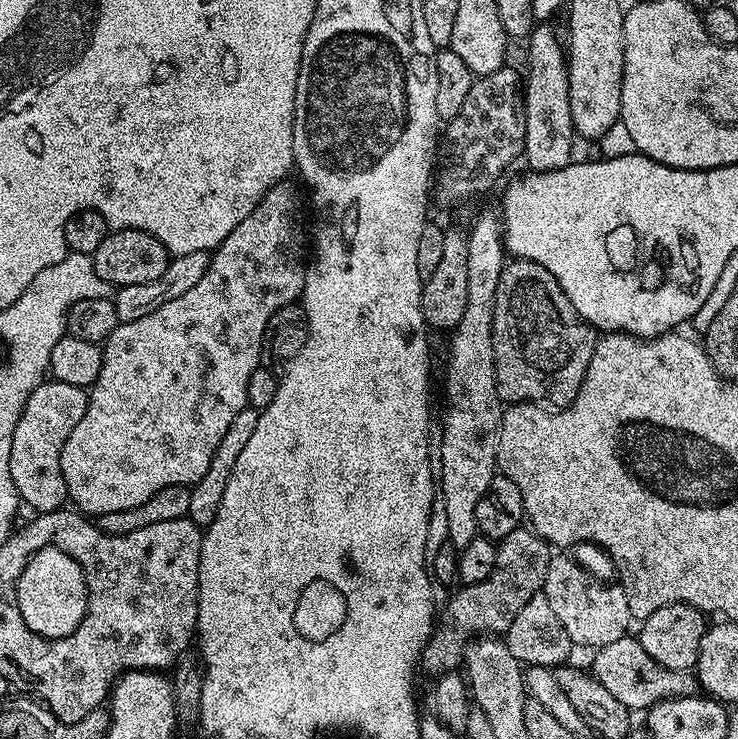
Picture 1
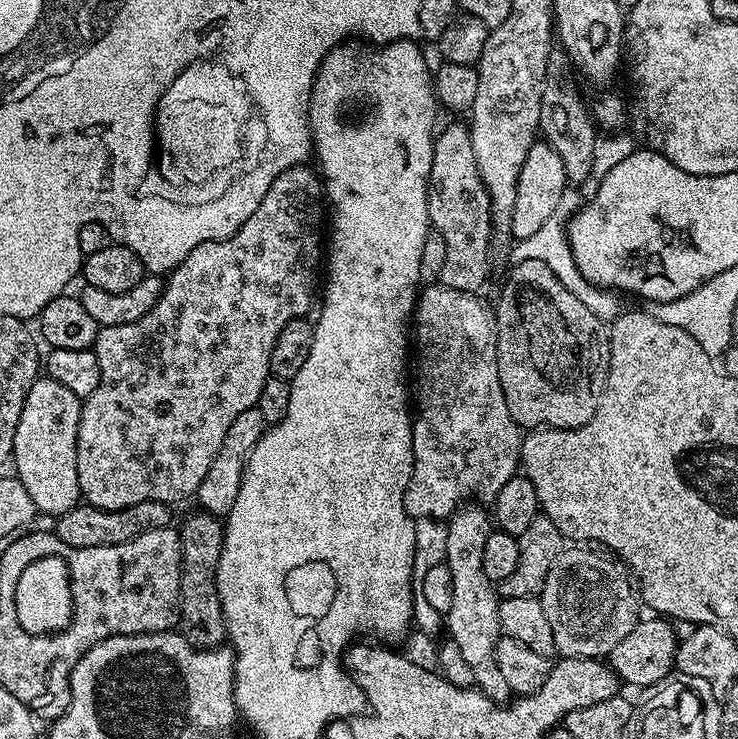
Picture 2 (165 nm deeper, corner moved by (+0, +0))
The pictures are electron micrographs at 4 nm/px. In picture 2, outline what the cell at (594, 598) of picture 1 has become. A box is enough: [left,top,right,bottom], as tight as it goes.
[538,547,638,657]

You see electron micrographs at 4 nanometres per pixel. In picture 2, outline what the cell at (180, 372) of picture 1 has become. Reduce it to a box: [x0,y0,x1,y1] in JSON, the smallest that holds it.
[78,166,326,510]

